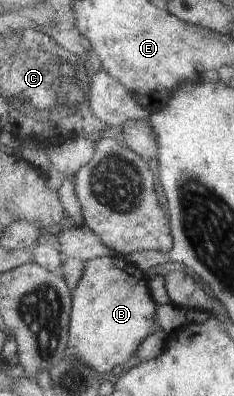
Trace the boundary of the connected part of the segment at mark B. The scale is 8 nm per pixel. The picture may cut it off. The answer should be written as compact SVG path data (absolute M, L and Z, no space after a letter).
M105 256L85 262L85 271L72 292L72 312L70 321L70 343L66 357L77 358L87 366L94 368L99 375L111 372L117 365L122 365L133 357L137 347L155 331L161 329L156 320L158 305L150 293L149 279L147 275L127 262L123 257Z

